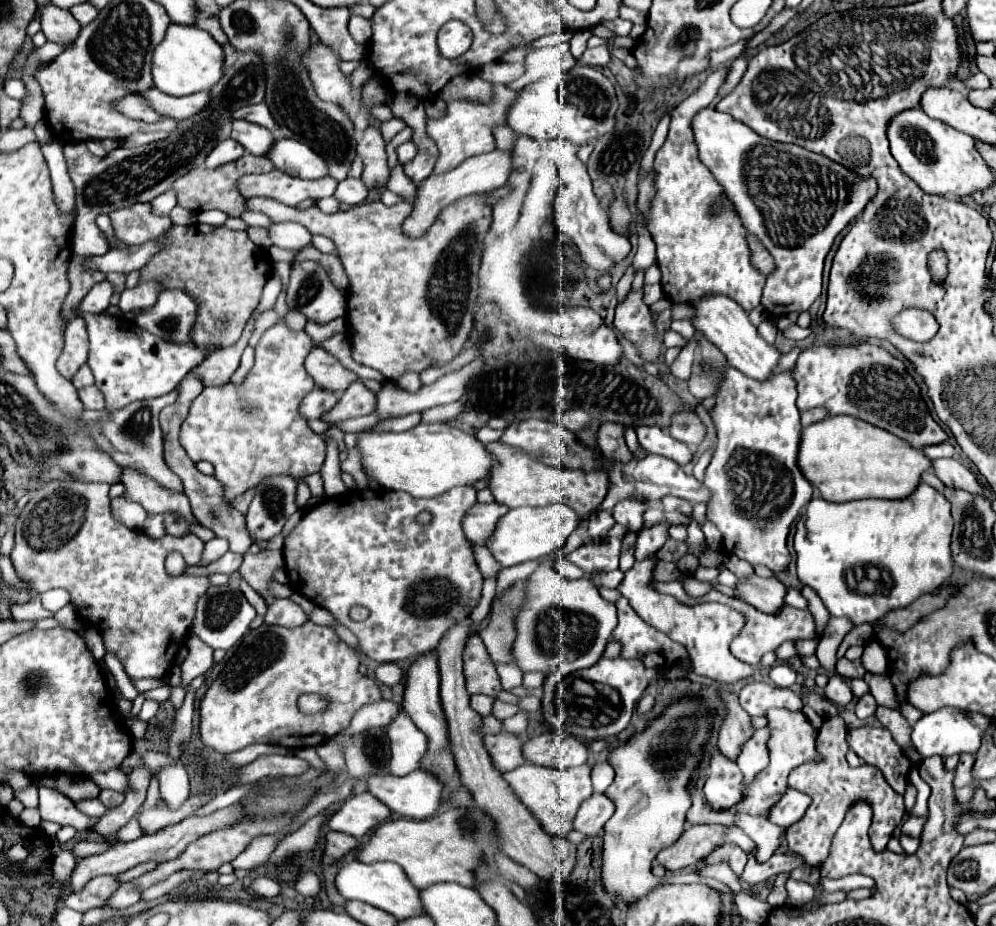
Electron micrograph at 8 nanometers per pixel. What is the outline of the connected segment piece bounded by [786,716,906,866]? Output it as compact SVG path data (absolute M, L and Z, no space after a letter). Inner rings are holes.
M826 716L822 720L822 726L818 730L816 748L818 748L820 760L810 760L810 762L798 766L796 770L792 770L788 776L790 788L812 796L812 804L808 806L804 818L798 820L796 824L792 824L786 832L788 848L792 852L804 856L804 860L808 864L820 866L826 860L830 842L832 842L838 826L842 824L846 812L856 802L866 802L874 810L874 818L870 824L870 842L872 842L874 850L878 850L878 852L884 850L894 828L900 824L900 820L906 812L902 796L896 794L888 786L888 782L882 778L882 774L874 766L866 766L866 764L858 766L858 768L848 766L848 762L846 762L846 752L848 752L846 726L844 726L842 716Z

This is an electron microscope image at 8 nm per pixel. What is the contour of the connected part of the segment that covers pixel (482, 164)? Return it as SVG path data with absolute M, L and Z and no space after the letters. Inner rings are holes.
M492 150L488 154L480 154L474 158L468 158L466 162L462 162L458 168L450 170L450 174L438 174L438 176L430 176L424 182L420 182L418 186L418 200L414 204L414 212L406 218L404 222L404 234L406 236L422 236L430 224L436 220L436 216L440 214L442 208L446 208L448 204L470 196L470 194L484 194L484 192L492 192L500 186L504 186L510 178L514 170L514 156L512 152L504 152L504 150Z

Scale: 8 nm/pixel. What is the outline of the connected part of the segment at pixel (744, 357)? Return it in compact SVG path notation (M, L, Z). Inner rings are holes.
M708 294L688 306L692 306L696 310L696 318L690 320L694 330L700 332L706 340L710 340L728 358L730 366L734 366L742 374L746 374L750 378L758 378L758 380L766 380L772 374L772 370L776 368L778 358L782 354L778 352L776 346L766 344L758 336L756 328L748 320L748 314L742 310L742 306L738 302L734 302L726 294Z

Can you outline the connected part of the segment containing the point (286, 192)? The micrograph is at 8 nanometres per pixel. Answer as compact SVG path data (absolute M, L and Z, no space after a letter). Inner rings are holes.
M272 170L268 174L250 174L240 178L238 190L242 192L262 192L262 194L244 194L244 198L272 198L288 206L296 206L302 200L320 200L324 196L332 196L336 192L338 182L330 176L318 180L302 180L294 178L282 170Z

